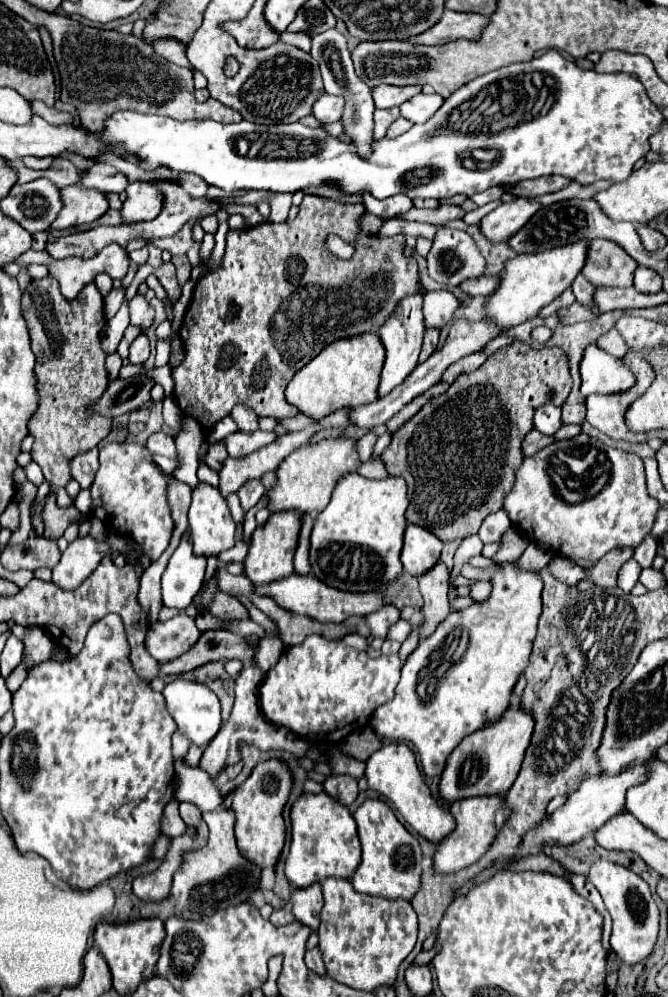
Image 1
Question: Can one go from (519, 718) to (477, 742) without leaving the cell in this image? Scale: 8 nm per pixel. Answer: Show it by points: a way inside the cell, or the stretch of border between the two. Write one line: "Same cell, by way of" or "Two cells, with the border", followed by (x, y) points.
Same cell, by way of (502, 738)

